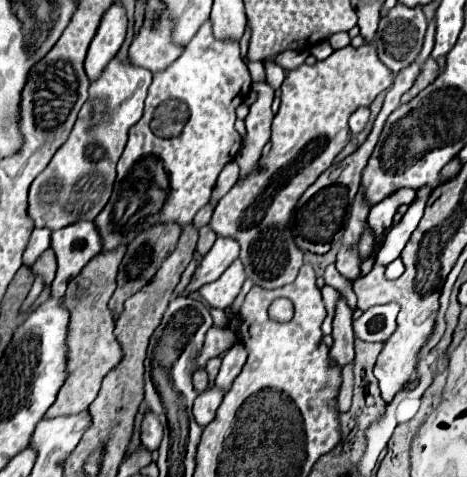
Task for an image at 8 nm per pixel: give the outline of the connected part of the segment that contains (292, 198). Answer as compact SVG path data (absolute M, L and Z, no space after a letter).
M363 44L359 48L345 46L341 50L335 50L327 60L321 60L313 66L301 64L299 68L287 72L283 84L281 84L281 108L273 118L271 126L271 152L259 162L255 172L251 172L243 182L235 184L217 204L213 218L209 226L219 236L233 236L241 244L241 262L245 264L245 274L253 280L253 284L261 288L281 288L297 278L299 268L303 266L303 252L293 244L293 236L289 234L287 222L293 210L293 204L297 204L301 192L317 176L333 164L335 156L343 150L343 146L351 138L351 130L347 126L347 120L351 112L359 106L369 106L375 96L383 90L387 90L393 84L395 74L389 72L389 68L377 58L377 48L373 44Z

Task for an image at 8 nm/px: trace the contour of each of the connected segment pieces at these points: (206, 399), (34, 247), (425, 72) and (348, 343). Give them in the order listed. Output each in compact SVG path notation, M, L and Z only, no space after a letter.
M211 386L209 390L205 390L205 392L201 392L197 396L197 400L193 404L193 416L195 416L197 424L201 424L205 428L215 418L215 412L217 412L217 408L221 404L223 394L225 394L223 390Z
M35 228L31 234L31 240L23 252L23 264L31 266L39 254L43 254L51 244L51 230L47 228Z
M429 58L429 60L427 60L427 64L423 66L423 70L421 70L419 78L415 80L413 88L411 88L409 92L405 92L405 96L401 98L401 102L403 102L403 104L407 104L409 100L413 100L413 98L423 90L423 88L427 88L427 86L437 78L437 74L439 74L439 70L437 70L437 62L435 62L433 58Z
M341 298L337 304L337 312L333 318L333 346L329 350L329 358L339 366L349 364L353 360L353 328L351 328L351 308Z

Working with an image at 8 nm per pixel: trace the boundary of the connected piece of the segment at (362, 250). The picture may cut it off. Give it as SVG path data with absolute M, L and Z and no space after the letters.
M366 227L363 236L361 236L358 247L361 262L363 262L365 258L370 257L373 249L373 242L374 237L372 236L372 230L370 227Z

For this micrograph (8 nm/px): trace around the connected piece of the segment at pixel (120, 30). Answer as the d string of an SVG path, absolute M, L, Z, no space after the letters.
M117 2L105 12L105 16L97 28L97 34L89 46L87 58L85 58L85 72L91 82L95 82L101 76L105 66L119 52L119 48L125 40L125 28L127 28L125 10Z

